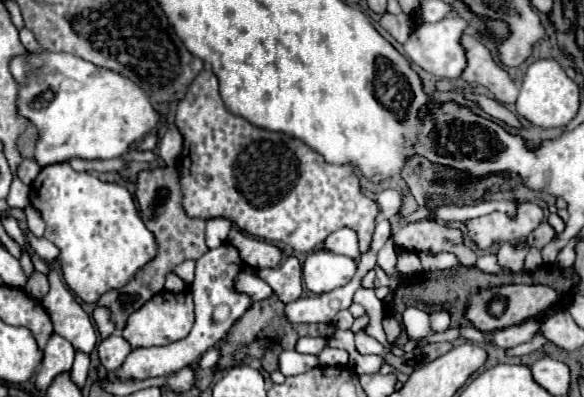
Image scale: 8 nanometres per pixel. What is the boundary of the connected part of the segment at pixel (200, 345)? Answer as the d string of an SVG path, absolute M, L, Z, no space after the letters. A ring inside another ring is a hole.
M221 245L217 249L209 249L203 257L197 259L195 281L191 285L191 293L195 299L195 325L191 333L183 341L175 341L165 347L151 347L151 349L135 349L125 359L123 367L115 373L121 379L149 379L149 377L163 377L173 371L179 371L187 365L193 365L207 349L215 347L233 323L251 307L251 297L247 293L239 293L235 289L235 277L243 271L243 261L239 251L233 245Z

